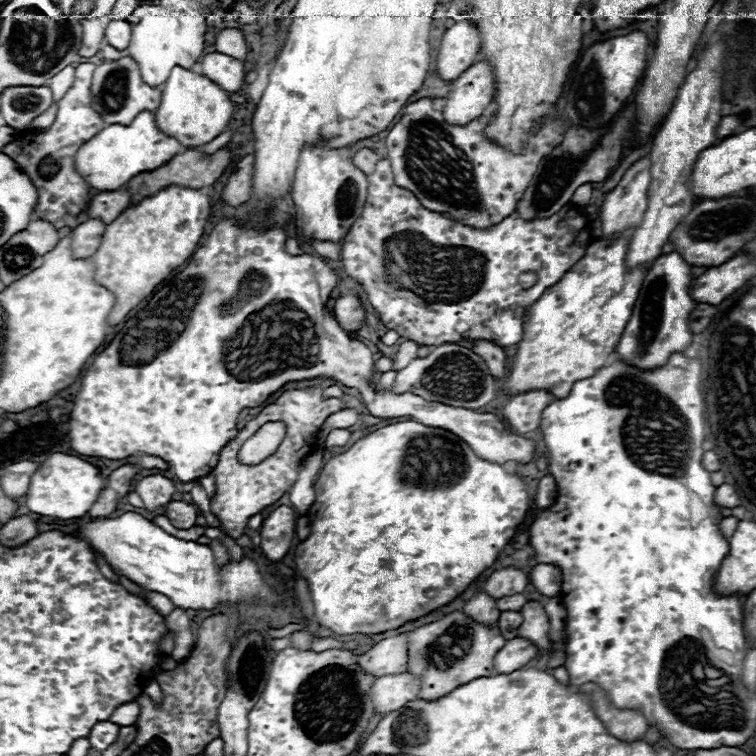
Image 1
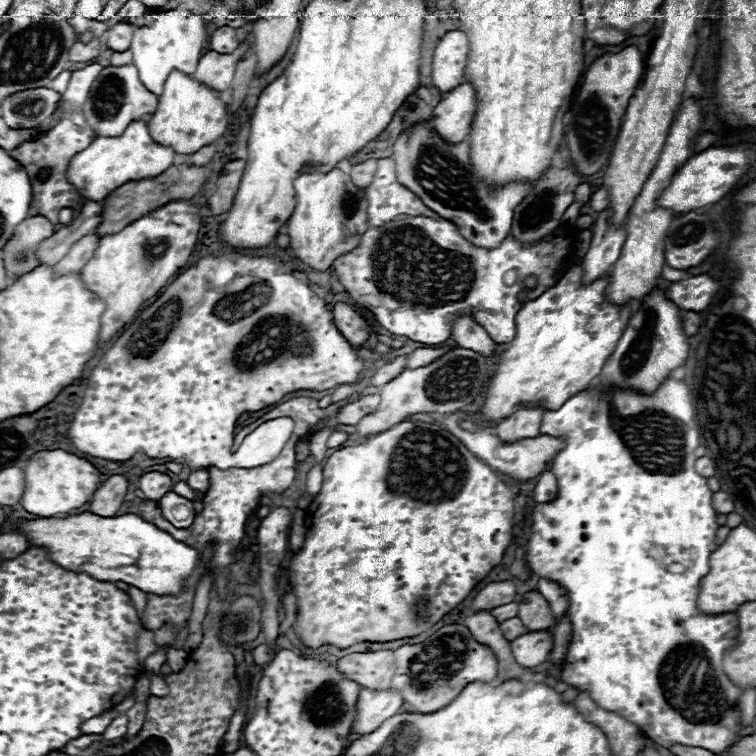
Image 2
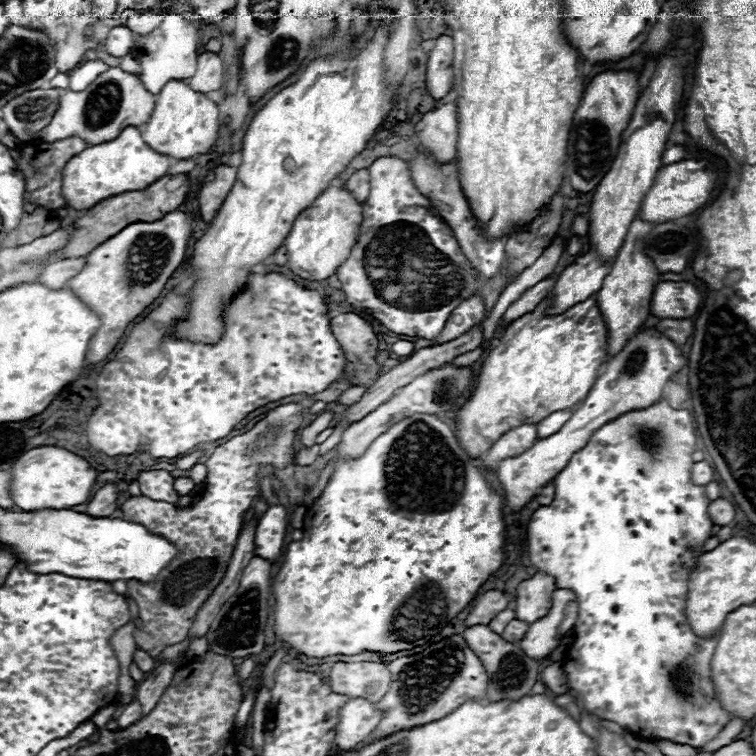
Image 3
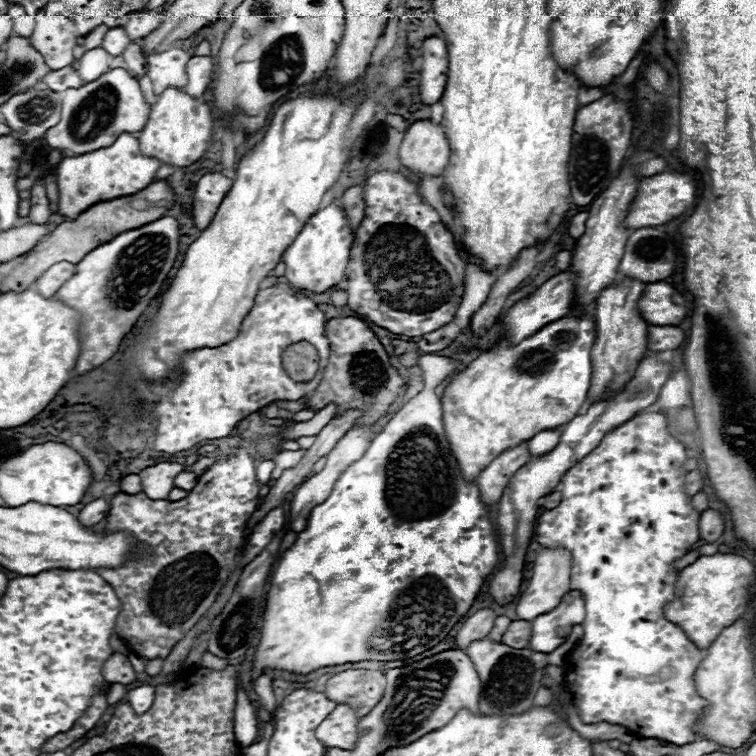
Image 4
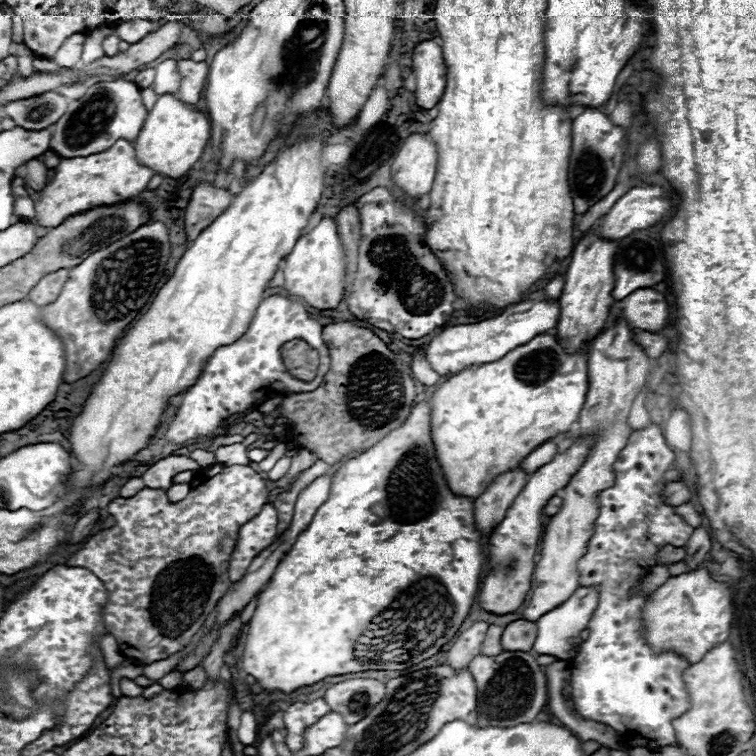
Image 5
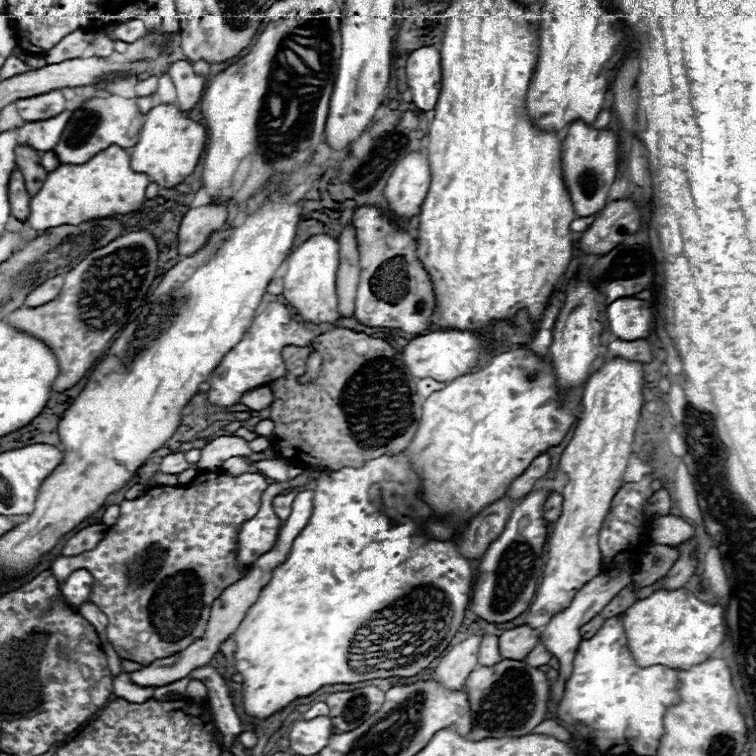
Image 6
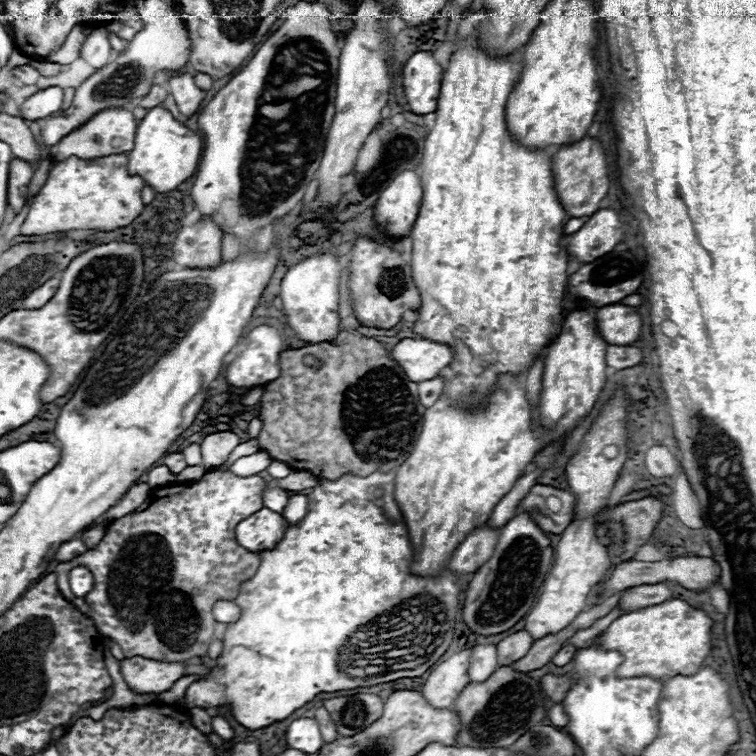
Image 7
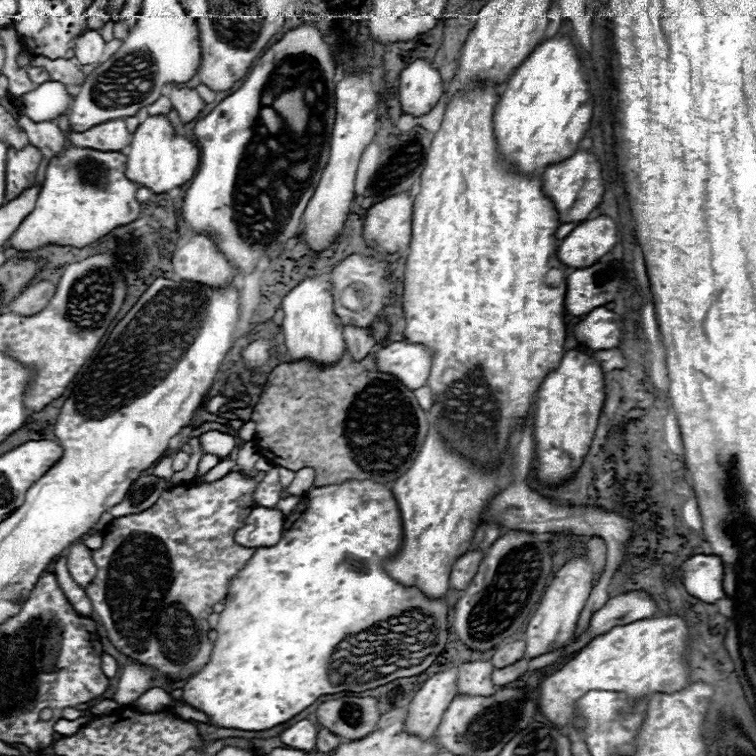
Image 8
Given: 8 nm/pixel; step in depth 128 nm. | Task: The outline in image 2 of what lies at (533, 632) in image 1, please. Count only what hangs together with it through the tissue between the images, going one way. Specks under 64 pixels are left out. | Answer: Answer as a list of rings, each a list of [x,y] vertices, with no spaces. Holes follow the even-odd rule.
[[[538,590],[526,592],[522,596],[520,606],[518,606],[518,618],[530,630],[542,630],[542,628],[548,628],[552,624],[550,606],[548,606],[546,598]]]

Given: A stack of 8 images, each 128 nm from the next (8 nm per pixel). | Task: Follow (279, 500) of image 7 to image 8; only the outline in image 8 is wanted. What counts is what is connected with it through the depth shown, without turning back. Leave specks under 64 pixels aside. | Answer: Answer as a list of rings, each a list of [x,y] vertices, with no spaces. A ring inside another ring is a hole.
[[[274,466],[272,470],[266,472],[266,478],[256,486],[256,490],[254,490],[254,502],[258,506],[274,508],[280,498],[282,498],[282,484],[278,480],[278,468]]]

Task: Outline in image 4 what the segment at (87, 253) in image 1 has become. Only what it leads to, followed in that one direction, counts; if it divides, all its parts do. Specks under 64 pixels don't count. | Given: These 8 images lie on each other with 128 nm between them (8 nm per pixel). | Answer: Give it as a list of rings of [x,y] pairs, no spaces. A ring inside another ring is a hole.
[[[58,262],[58,264],[50,266],[50,268],[36,280],[34,288],[36,288],[42,296],[52,298],[52,296],[58,292],[58,288],[60,288],[72,274],[74,274],[74,264],[70,264],[70,262]]]

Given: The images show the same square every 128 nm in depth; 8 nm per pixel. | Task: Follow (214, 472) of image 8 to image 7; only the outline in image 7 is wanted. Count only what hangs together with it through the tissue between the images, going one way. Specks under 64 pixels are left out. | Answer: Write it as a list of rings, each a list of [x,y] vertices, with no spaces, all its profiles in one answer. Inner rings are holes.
[[[248,440],[248,442],[242,442],[242,444],[238,444],[238,448],[234,448],[234,452],[228,456],[228,460],[224,462],[224,466],[230,466],[230,464],[234,464],[238,458],[242,458],[242,456],[250,456],[250,454],[254,454],[254,452],[258,452],[260,448],[258,448],[258,442],[256,440]]]

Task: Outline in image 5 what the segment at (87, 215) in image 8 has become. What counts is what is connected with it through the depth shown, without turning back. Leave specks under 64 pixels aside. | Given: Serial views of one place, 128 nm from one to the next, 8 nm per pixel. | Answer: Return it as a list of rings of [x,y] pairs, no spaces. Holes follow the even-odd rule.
[[[118,140],[108,150],[90,154],[86,158],[68,158],[68,160],[64,158],[54,168],[54,176],[46,182],[42,192],[28,190],[36,208],[36,216],[34,216],[36,224],[54,228],[62,224],[62,220],[86,212],[90,208],[132,200],[146,190],[146,184],[150,182],[152,176],[154,172],[150,168],[136,162],[134,144],[126,140]]]

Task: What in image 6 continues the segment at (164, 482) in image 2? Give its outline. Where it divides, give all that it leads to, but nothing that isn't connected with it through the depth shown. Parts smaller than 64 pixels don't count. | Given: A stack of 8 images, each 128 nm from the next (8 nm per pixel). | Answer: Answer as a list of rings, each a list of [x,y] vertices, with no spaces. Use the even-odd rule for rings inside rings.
[[[178,452],[178,454],[168,454],[168,456],[164,456],[158,470],[164,472],[164,474],[180,474],[180,472],[184,472],[186,468],[192,468],[192,464],[188,464],[188,462],[184,460],[184,454]]]

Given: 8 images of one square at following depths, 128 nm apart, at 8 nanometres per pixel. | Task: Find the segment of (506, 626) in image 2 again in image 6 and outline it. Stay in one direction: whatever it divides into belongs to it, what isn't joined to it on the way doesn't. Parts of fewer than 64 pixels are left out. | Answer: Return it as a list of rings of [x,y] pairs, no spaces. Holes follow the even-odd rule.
[[[518,626],[512,630],[506,630],[500,636],[500,656],[508,660],[524,660],[530,650],[536,646],[540,638],[540,630],[534,630],[530,626]]]

